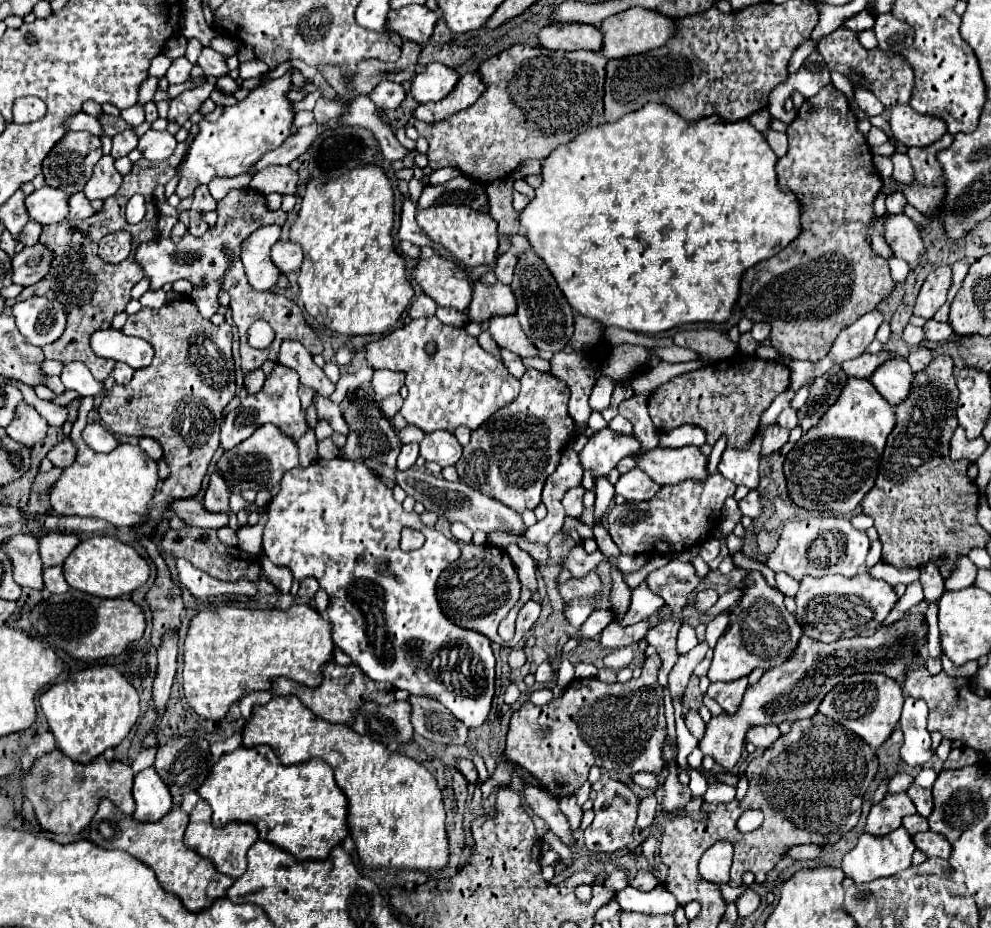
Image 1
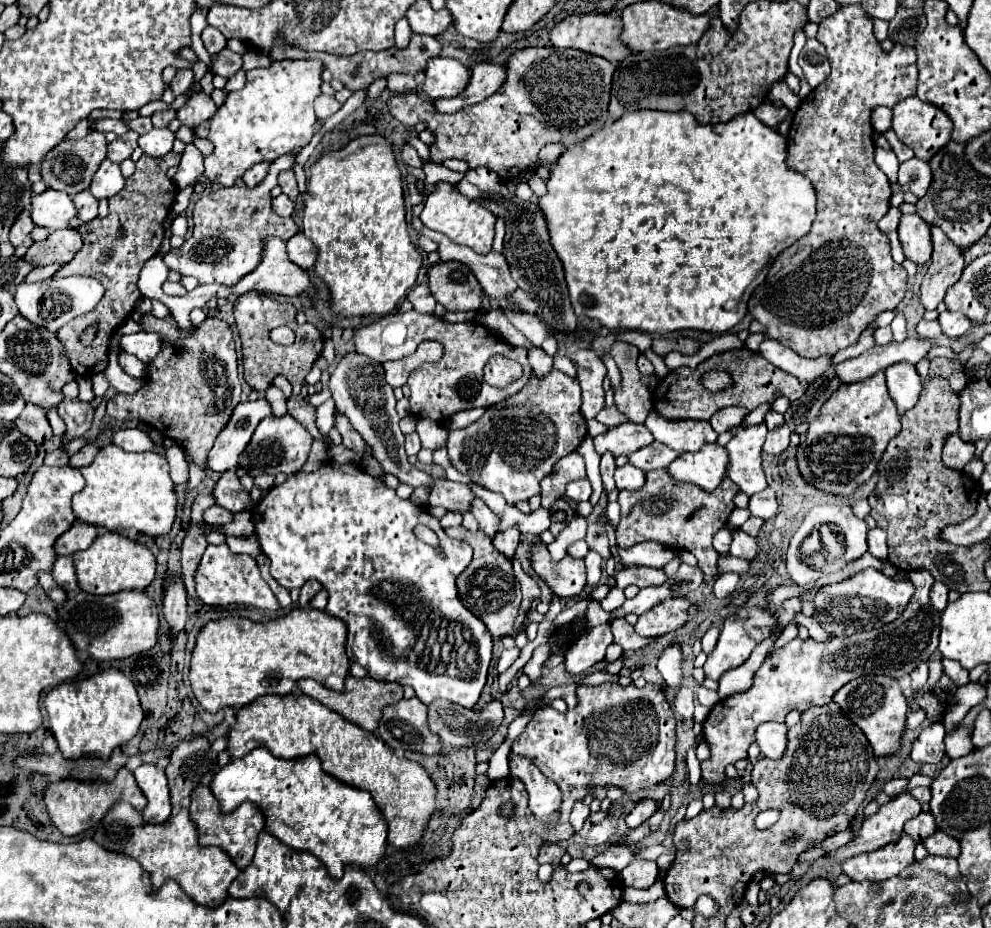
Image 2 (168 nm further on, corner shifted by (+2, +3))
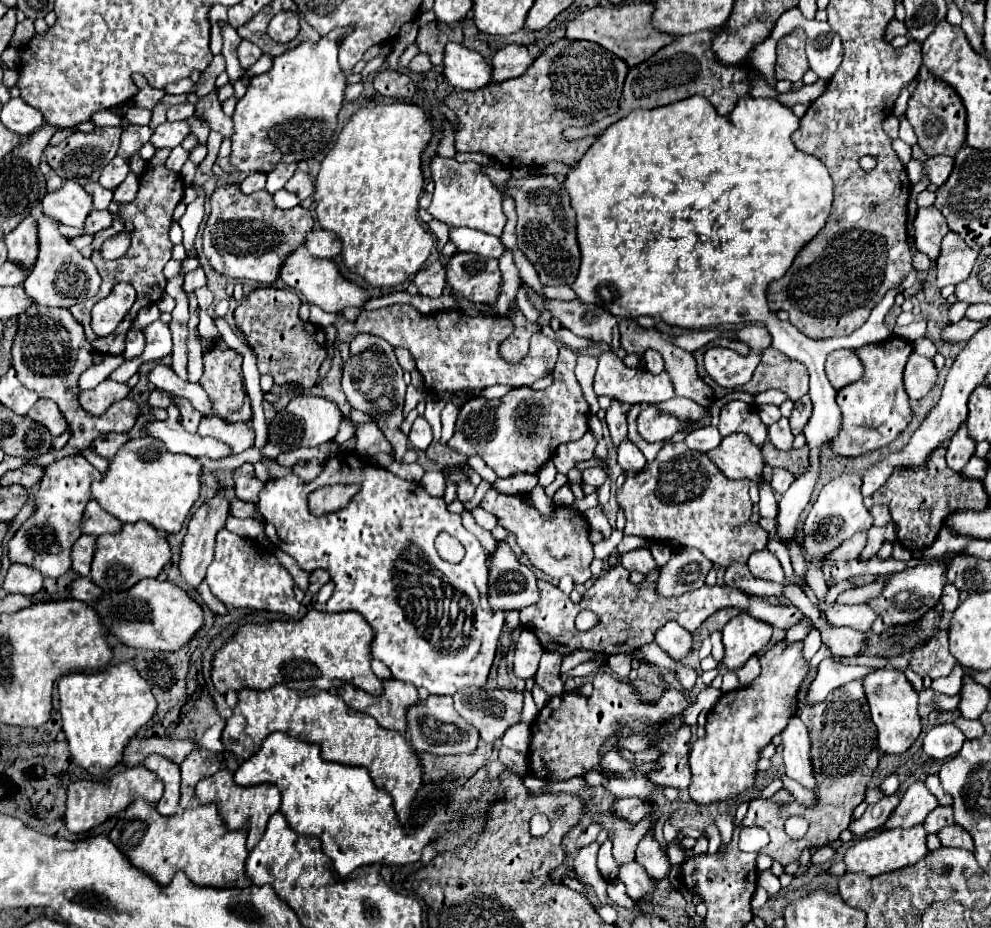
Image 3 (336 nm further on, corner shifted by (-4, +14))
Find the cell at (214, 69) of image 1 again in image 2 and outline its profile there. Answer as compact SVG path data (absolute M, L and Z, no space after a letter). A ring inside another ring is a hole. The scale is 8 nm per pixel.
M222 49L218 55L212 57L212 63L214 63L214 71L216 75L222 75L222 77L232 77L238 69L242 69L242 55L230 51L230 49Z

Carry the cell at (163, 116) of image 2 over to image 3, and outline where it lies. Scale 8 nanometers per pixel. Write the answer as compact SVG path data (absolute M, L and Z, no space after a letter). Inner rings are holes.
M184 102L184 104L176 104L176 106L170 106L168 108L168 120L174 122L174 120L186 120L188 116L194 114L194 106L190 102Z

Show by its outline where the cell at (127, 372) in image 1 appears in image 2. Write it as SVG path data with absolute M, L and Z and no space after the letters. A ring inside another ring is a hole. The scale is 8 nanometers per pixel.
M120 353L120 367L128 373L128 375L132 375L132 377L142 377L142 375L146 375L146 363L142 363L140 359L136 359L134 355L128 355L128 353Z

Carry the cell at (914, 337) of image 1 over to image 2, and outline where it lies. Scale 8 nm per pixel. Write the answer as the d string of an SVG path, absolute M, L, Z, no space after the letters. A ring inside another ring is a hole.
M922 319L922 321L918 323L918 327L916 327L916 333L918 333L918 337L922 337L922 339L934 339L934 337L938 337L942 331L940 331L940 323L938 323L938 321L926 321L926 319Z

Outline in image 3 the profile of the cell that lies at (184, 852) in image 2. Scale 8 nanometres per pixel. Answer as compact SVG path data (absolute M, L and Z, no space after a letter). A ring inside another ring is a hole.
M134 800L118 814L110 840L136 868L150 874L158 884L168 884L172 874L178 870L184 870L198 886L242 888L252 884L244 874L244 862L248 856L246 832L226 830L214 804L190 806L182 814L168 818L160 816L158 810L146 800Z

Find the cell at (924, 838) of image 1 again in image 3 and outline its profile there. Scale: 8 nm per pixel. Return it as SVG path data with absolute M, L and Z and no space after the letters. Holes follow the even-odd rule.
M956 824L952 826L946 826L938 832L938 838L942 842L942 846L954 846L954 848L964 848L964 850L974 850L974 844L972 844L972 838L970 834L964 830L964 828L958 828Z

